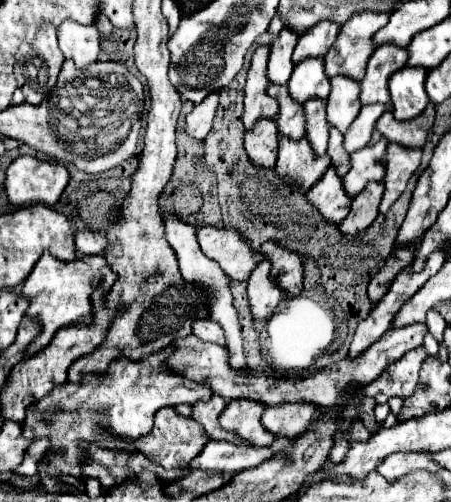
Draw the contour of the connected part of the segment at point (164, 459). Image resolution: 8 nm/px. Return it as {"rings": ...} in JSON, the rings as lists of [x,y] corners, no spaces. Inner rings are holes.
{"rings":[[[154,421],[148,435],[134,441],[136,449],[166,469],[186,467],[208,441],[204,429],[192,429],[194,421]]]}

